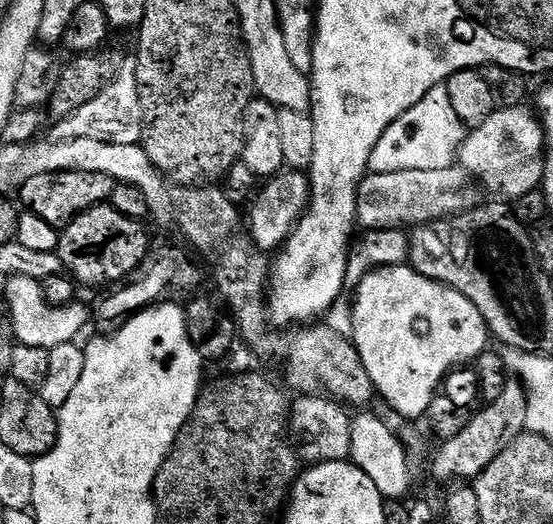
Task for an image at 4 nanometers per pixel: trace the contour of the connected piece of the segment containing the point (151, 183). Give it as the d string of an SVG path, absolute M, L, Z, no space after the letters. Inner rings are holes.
M77 138L77 145L69 145L69 149L57 149L57 153L45 153L45 157L37 157L37 169L46 173L63 173L66 169L83 171L84 173L102 173L104 177L113 178L114 182L130 181L145 196L147 204L159 220L165 221L174 216L169 205L167 181L152 165L138 144L133 149L109 149L111 142L96 142L93 139Z

